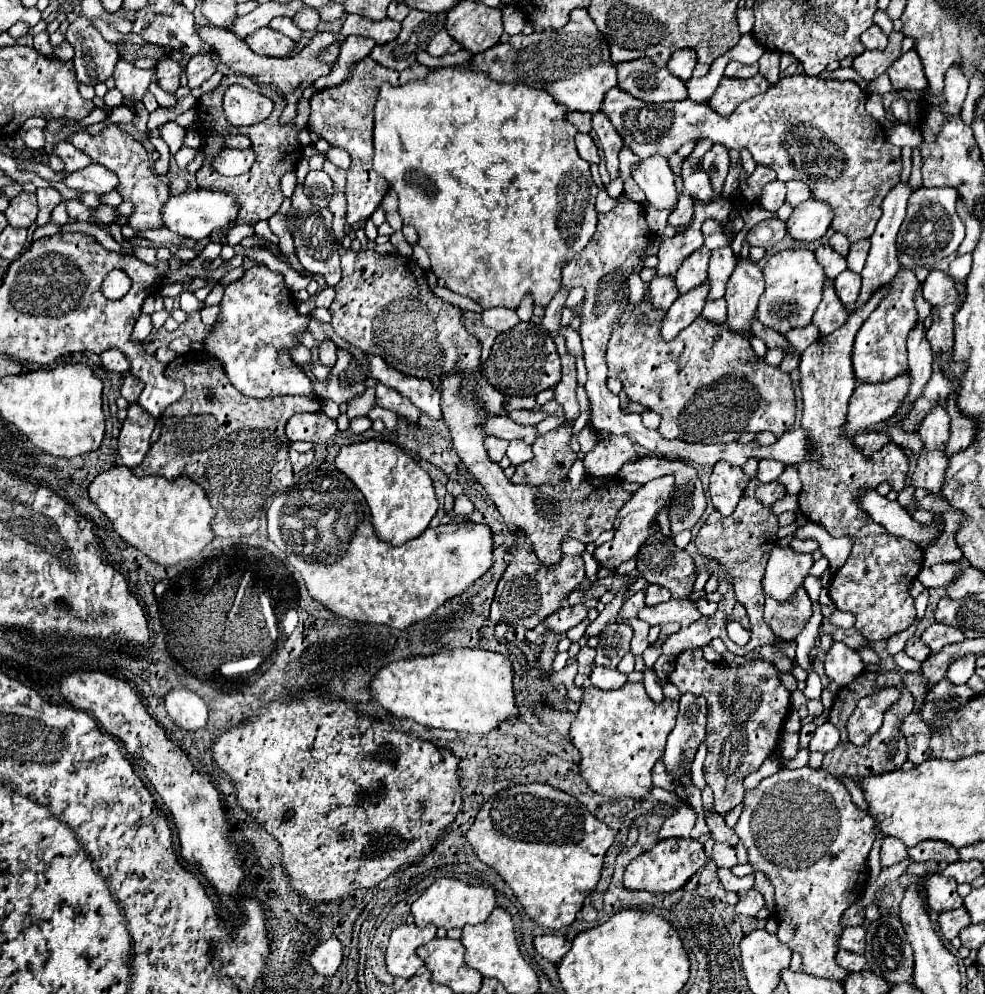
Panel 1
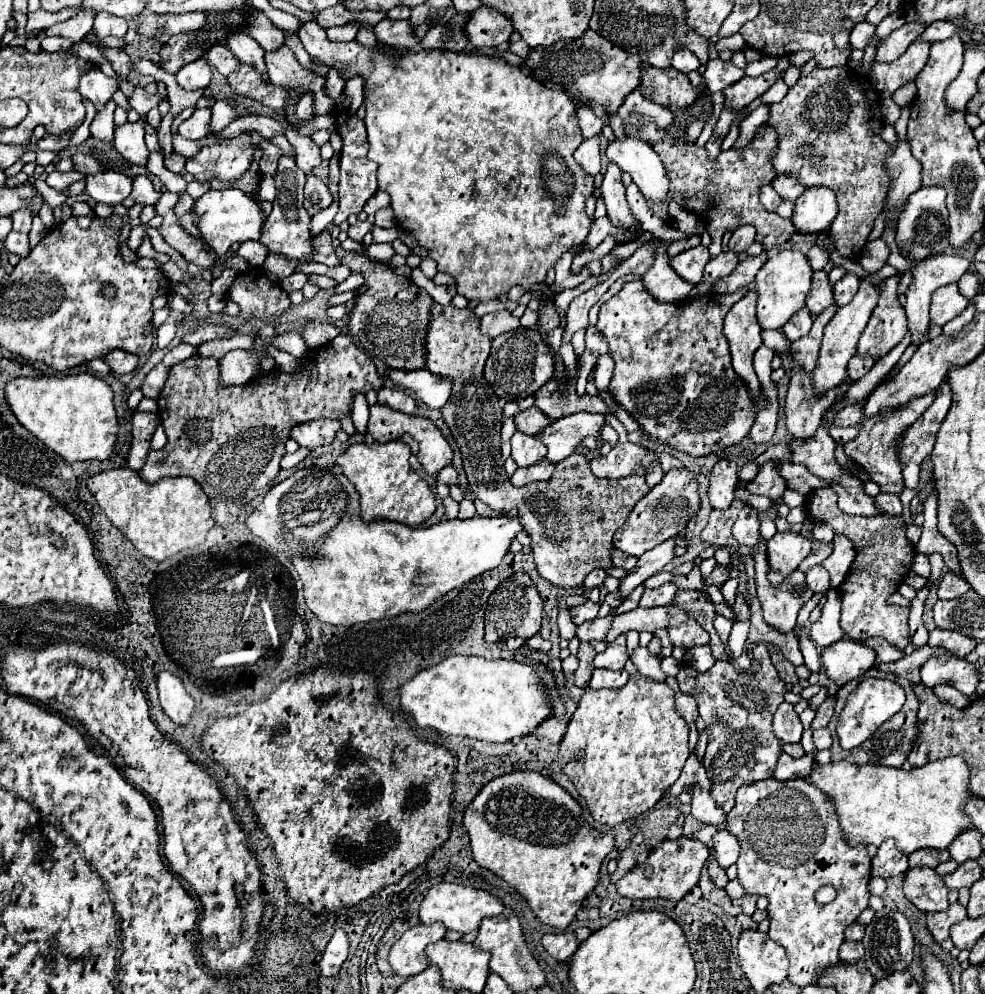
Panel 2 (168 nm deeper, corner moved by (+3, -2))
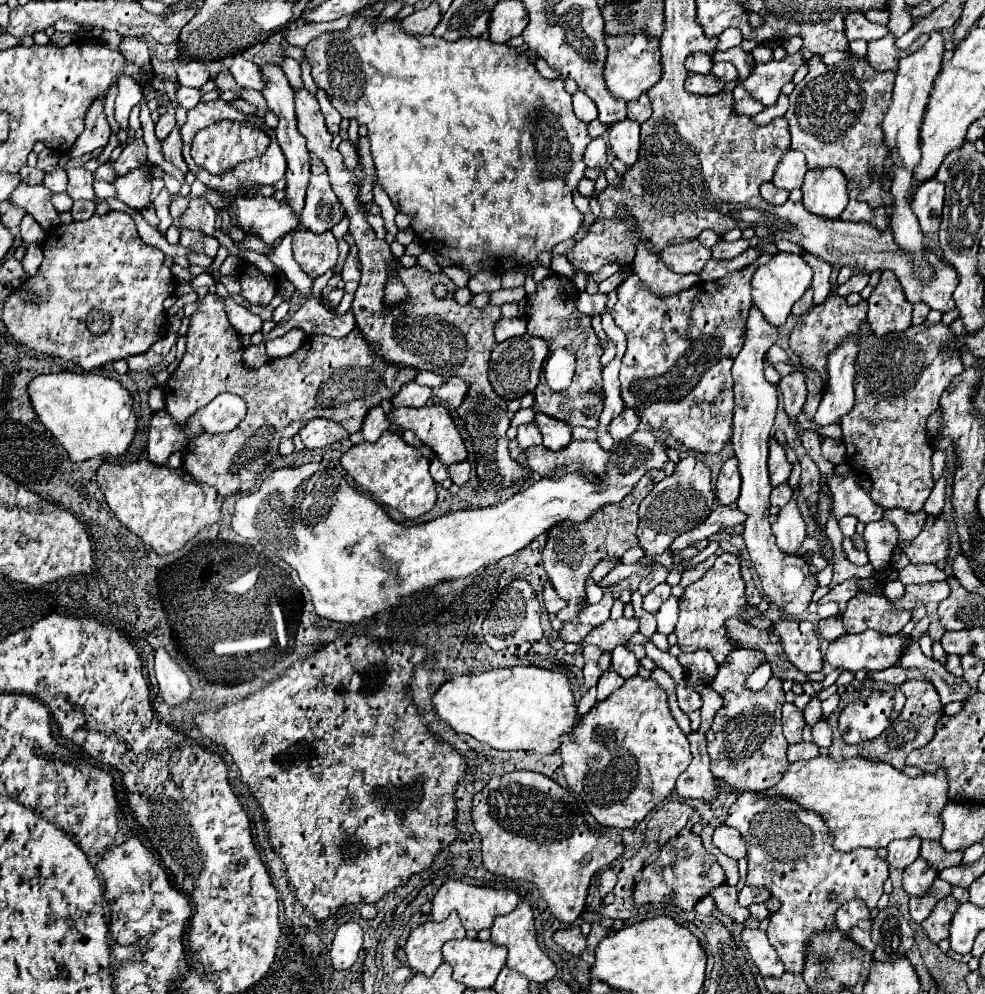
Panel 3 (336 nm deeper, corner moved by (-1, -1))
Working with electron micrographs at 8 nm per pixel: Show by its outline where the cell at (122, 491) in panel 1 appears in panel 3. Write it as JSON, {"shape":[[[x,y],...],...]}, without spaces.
{"shape":[[[147,460],[131,464],[101,464],[97,484],[105,494],[105,502],[121,524],[149,544],[159,556],[177,552],[203,528],[219,522],[217,492],[209,484],[193,480],[181,470],[155,466]]]}

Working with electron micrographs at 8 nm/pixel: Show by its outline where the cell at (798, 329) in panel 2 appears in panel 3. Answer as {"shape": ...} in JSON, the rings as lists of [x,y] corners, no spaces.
{"shape":[[[809,288],[809,290],[803,294],[803,298],[795,304],[793,314],[795,314],[795,316],[803,316],[803,314],[807,314],[811,308],[813,308],[813,292],[811,292],[811,288]]]}

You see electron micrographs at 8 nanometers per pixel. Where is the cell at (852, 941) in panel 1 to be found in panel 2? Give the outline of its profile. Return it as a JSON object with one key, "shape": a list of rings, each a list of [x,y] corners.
{"shape":[[[853,921],[847,929],[845,929],[845,939],[847,941],[861,941],[865,933],[865,925],[861,925],[859,921]]]}

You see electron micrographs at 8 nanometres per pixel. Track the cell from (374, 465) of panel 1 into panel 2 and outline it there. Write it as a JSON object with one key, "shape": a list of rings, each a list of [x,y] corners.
{"shape":[[[405,441],[391,443],[355,443],[343,455],[337,457],[337,463],[343,469],[343,475],[349,477],[353,487],[359,493],[359,507],[363,521],[371,519],[389,519],[399,521],[409,527],[423,525],[435,513],[435,495],[429,485],[409,467],[411,449]]]}

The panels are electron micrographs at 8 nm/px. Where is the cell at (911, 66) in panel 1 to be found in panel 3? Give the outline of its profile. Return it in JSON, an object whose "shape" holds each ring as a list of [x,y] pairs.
{"shape":[[[887,34],[881,40],[869,42],[869,50],[867,50],[867,62],[877,70],[877,72],[885,72],[885,70],[893,70],[897,72],[899,68],[899,60],[905,56],[911,56],[913,52],[917,52],[929,36],[921,36],[919,40],[915,40],[915,44],[911,44],[907,50],[897,50],[895,48],[895,36]]]}

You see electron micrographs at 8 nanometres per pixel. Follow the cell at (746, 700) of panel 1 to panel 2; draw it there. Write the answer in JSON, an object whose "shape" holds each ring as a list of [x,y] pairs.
{"shape":[[[759,643],[753,647],[751,661],[757,661],[757,671],[739,671],[729,661],[717,661],[705,673],[695,671],[693,667],[683,667],[677,675],[681,691],[695,697],[699,703],[699,717],[707,725],[709,743],[703,757],[703,767],[711,779],[711,795],[725,813],[733,809],[739,787],[773,777],[781,755],[781,743],[771,729],[771,721],[775,709],[783,703],[785,683],[777,675],[765,645]]]}

